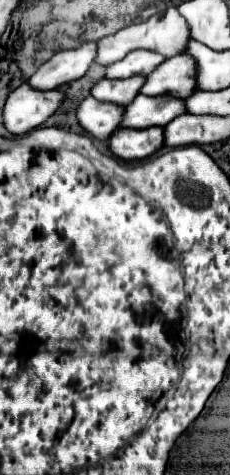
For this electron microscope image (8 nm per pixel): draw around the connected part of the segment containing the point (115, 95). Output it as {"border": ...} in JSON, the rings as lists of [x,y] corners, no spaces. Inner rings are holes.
{"border":[[[131,76],[131,78],[125,78],[125,80],[103,78],[101,82],[97,82],[93,86],[91,96],[95,96],[101,102],[115,102],[119,106],[127,106],[139,94],[143,80],[145,80],[145,76]]]}

